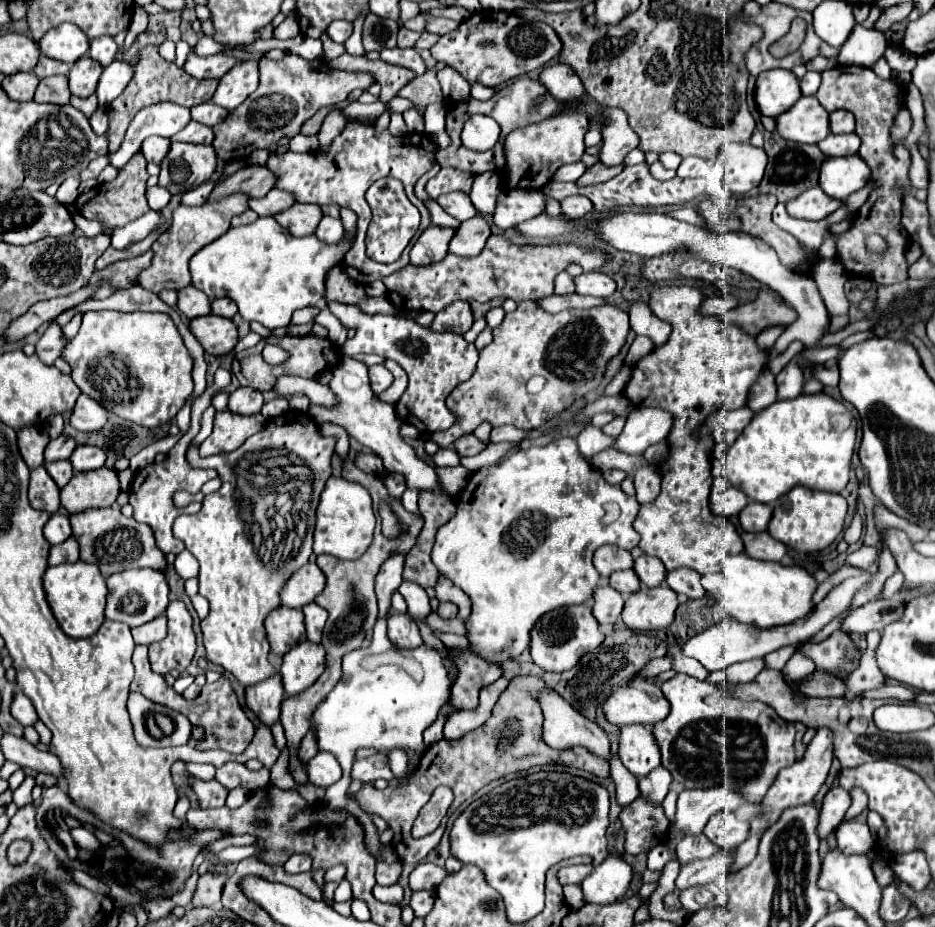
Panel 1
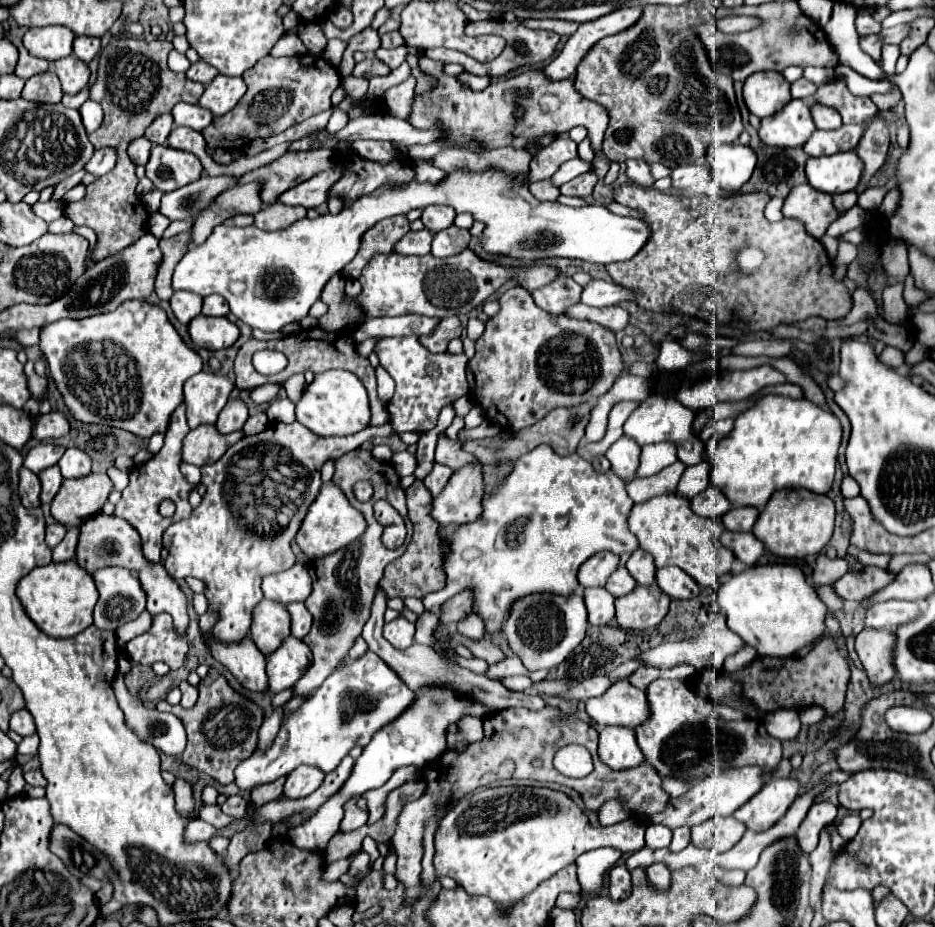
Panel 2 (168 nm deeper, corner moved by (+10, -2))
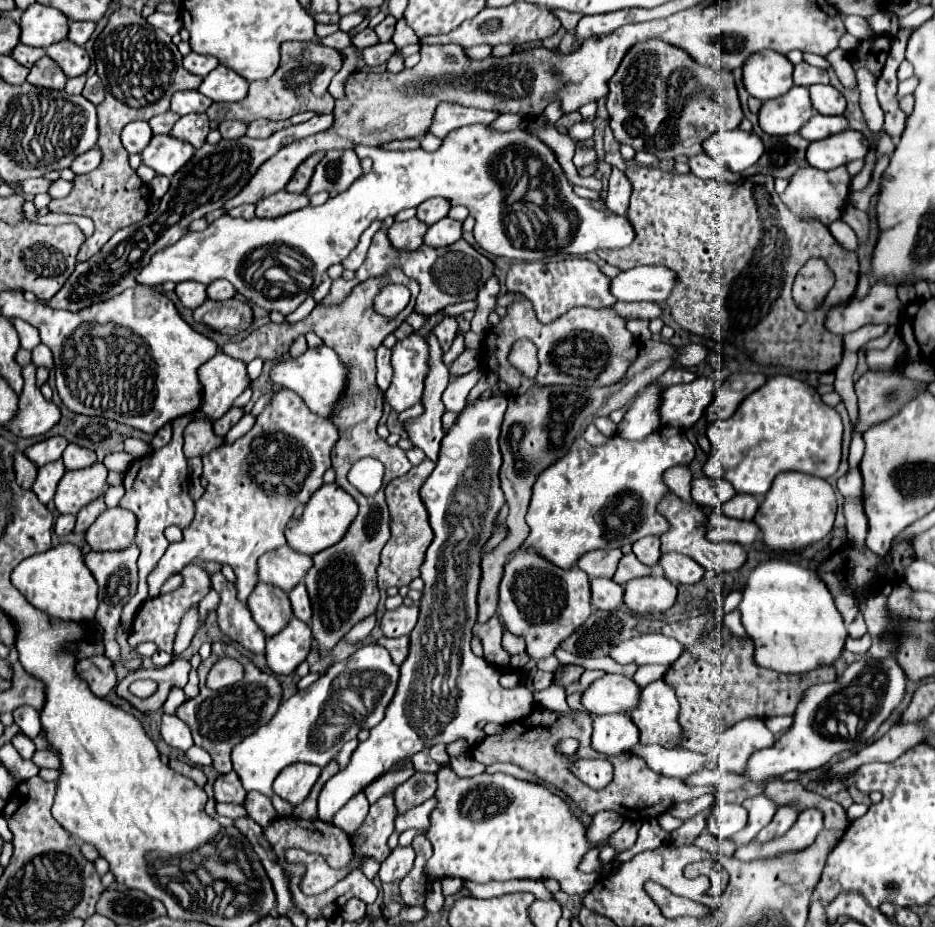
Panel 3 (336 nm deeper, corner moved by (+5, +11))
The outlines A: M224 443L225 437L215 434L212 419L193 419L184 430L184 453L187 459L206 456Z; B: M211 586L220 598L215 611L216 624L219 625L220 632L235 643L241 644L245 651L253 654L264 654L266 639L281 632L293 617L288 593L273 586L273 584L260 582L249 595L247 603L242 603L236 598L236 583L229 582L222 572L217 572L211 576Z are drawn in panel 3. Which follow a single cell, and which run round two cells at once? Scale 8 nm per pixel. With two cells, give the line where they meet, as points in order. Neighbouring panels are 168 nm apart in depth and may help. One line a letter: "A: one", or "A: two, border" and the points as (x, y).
A: one
B: two, border (246, 603), (252, 619), (266, 638)

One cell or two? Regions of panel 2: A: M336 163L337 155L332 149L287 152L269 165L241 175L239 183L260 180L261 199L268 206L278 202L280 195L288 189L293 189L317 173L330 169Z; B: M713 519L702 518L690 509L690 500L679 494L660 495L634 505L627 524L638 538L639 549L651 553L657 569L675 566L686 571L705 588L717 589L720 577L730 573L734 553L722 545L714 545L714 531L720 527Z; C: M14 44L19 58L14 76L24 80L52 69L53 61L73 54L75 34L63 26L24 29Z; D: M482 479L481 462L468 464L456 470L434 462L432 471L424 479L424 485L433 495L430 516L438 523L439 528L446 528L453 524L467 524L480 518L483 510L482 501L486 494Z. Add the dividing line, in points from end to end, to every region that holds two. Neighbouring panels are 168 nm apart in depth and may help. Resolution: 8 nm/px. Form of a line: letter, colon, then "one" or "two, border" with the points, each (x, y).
A: one
B: one
C: two, border (19, 38), (20, 43), (32, 55), (45, 58), (51, 65)
D: two, border (453, 470), (444, 486), (433, 497)

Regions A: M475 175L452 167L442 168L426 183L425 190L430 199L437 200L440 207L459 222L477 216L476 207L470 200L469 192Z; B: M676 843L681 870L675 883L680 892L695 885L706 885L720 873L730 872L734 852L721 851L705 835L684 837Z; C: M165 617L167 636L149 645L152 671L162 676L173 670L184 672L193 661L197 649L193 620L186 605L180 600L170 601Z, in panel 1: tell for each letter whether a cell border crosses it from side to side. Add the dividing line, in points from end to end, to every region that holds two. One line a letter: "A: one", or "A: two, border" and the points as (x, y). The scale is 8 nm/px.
A: two, border (468, 194), (463, 190), (454, 190), (443, 193), (437, 200)
B: two, border (720, 852), (707, 858), (692, 860), (681, 866)
C: one

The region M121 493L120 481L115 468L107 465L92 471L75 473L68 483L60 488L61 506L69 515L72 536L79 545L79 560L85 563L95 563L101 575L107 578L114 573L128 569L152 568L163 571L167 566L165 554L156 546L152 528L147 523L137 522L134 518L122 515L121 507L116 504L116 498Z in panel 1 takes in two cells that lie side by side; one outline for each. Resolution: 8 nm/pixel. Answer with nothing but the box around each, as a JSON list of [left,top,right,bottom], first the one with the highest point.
[[59,465,119,514],[69,503,167,578]]

